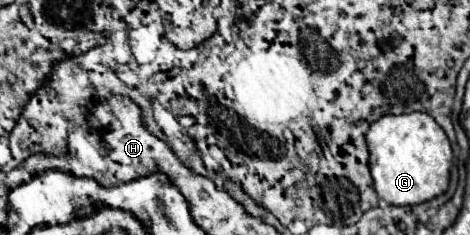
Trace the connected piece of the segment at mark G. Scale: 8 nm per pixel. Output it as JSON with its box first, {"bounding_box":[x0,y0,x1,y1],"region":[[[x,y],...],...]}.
{"bounding_box":[367,112,453,204],"region":[[[427,112],[381,116],[367,132],[367,146],[373,187],[387,204],[421,204],[447,190],[453,158],[451,144],[443,128]]]}

